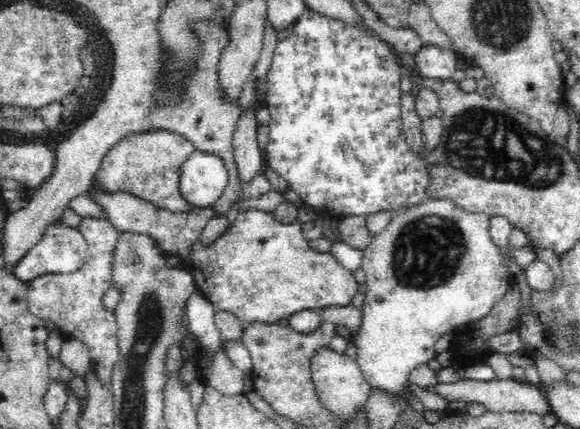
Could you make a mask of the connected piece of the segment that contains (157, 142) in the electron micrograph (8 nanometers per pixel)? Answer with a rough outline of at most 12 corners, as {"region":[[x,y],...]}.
{"region":[[170,131],[136,133],[102,159],[96,187],[186,213],[178,191],[196,147]]}

